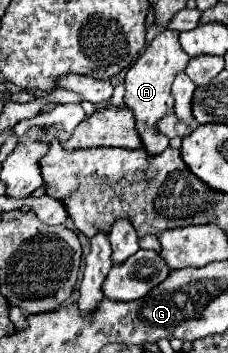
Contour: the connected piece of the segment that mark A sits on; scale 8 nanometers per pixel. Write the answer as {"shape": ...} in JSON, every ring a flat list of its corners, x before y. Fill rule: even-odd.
{"shape":[[162,31,150,45,148,49,136,59,136,63,128,69,126,73,126,95,124,95,124,103,134,111,136,115,136,129,140,133,140,139,144,143,144,149,146,153,152,157,152,155,160,155,166,147,168,147,168,139,162,137,158,133,158,127,156,123,168,113,172,111,174,107,174,99,172,99,172,93,170,93,170,87,172,87,172,81,176,77,176,73,184,71,186,63,188,63,188,55,182,51,180,43,178,43,178,31],[156,139,164,139,164,141,156,141]]}

